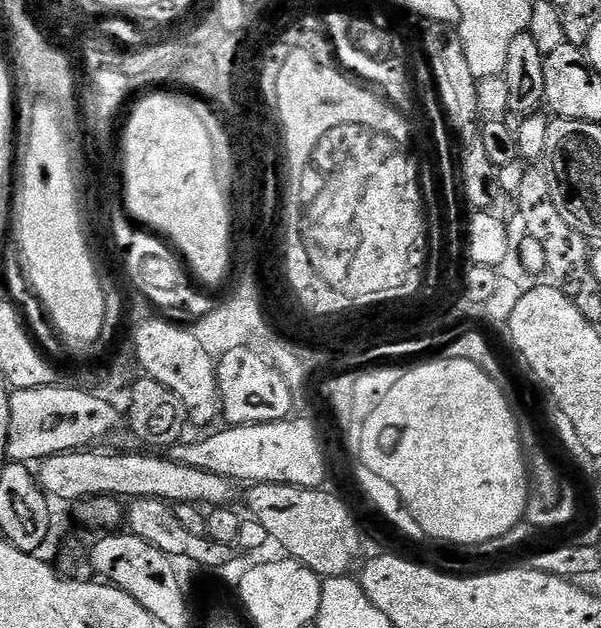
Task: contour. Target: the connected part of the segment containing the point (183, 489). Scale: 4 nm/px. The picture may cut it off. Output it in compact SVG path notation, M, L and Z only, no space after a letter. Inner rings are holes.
M74 451L46 457L36 466L37 484L45 492L46 497L57 501L78 503L86 498L113 497L118 499L140 499L157 497L160 501L170 503L185 502L198 507L229 507L237 497L238 486L223 475L211 475L211 471L199 471L199 467L187 467L183 463L175 463L167 455L144 457L141 453L93 453L97 451Z

